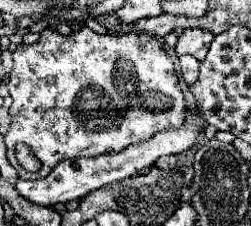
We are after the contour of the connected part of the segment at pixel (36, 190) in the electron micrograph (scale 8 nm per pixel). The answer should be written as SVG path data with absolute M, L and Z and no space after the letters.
M197 110L187 112L185 124L179 130L165 130L163 134L155 134L155 138L151 138L147 142L141 142L139 146L129 146L127 150L123 150L119 154L105 154L105 156L99 156L99 158L73 158L73 160L65 158L55 166L55 170L49 176L41 178L41 180L29 182L29 180L19 178L17 180L17 192L25 200L29 200L33 204L39 204L39 206L55 206L55 204L65 204L69 200L79 200L85 194L89 194L91 190L97 190L101 186L121 182L125 178L141 174L141 170L151 168L155 164L155 160L161 158L161 156L179 154L179 152L191 148L195 144L197 136L199 136L201 126L205 126L203 116Z

